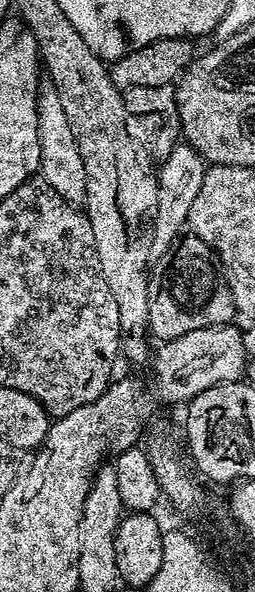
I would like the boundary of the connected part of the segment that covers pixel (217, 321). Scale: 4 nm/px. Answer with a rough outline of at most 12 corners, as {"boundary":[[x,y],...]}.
{"boundary":[[183,233],[153,260],[158,341],[236,319],[216,256]]}

